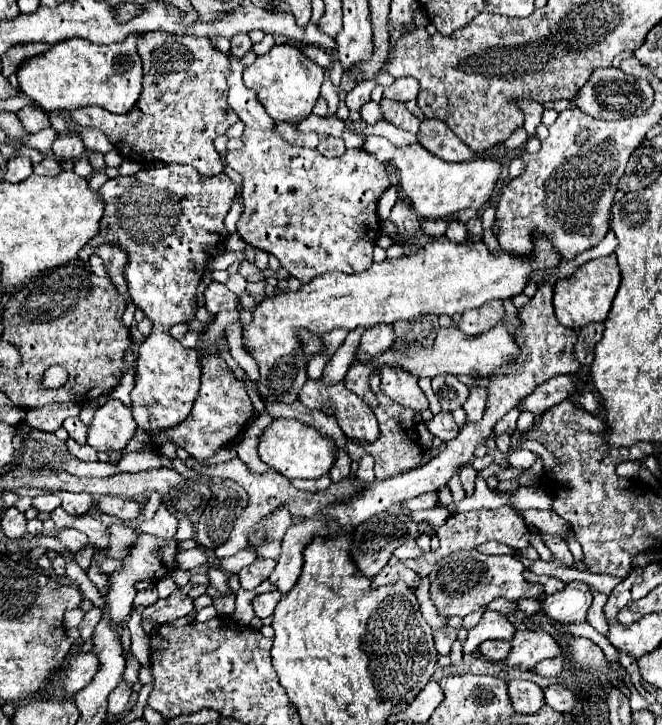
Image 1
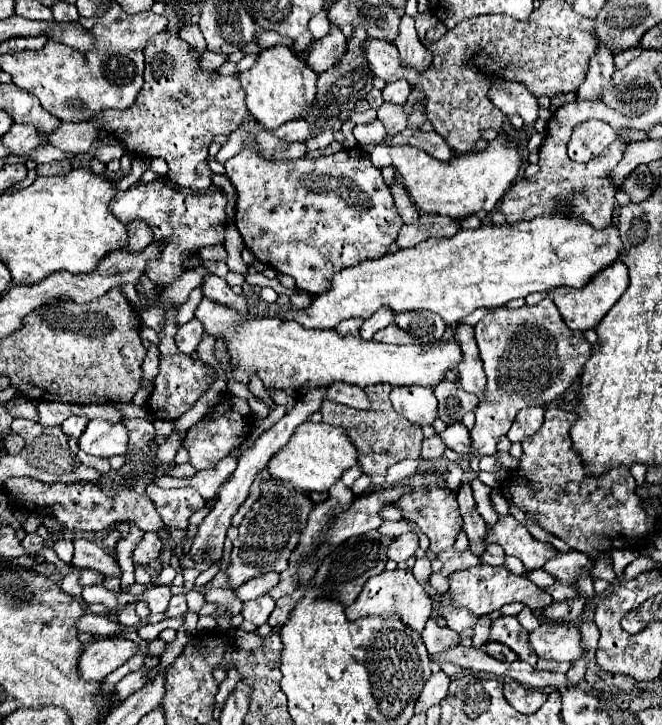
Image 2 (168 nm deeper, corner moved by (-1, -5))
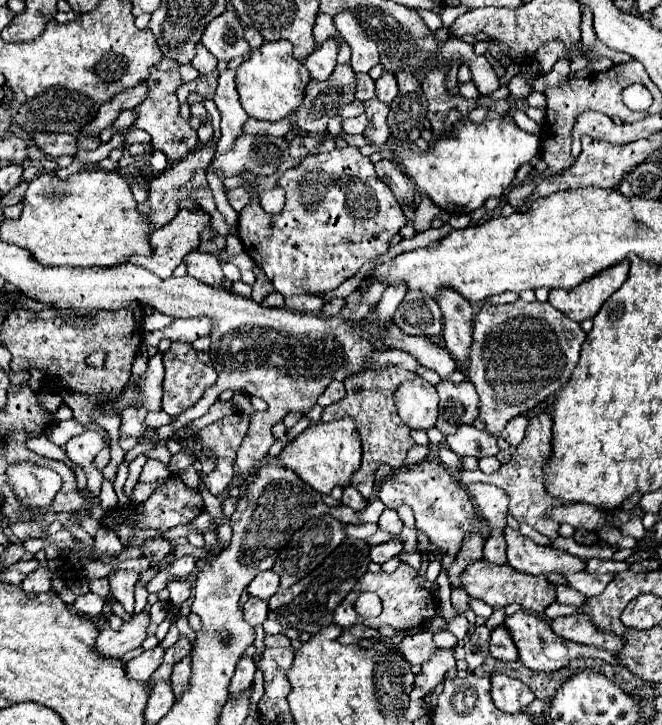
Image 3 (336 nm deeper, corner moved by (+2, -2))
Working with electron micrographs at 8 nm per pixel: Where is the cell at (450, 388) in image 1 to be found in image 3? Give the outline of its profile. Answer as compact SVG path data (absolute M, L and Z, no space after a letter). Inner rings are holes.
M440 380L436 384L440 396L440 416L436 426L444 436L456 432L462 424L472 424L478 418L478 394L470 380L458 384Z

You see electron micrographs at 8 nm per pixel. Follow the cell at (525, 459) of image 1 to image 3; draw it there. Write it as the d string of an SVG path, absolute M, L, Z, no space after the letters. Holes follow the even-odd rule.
M464 424L462 428L458 428L452 436L446 438L446 442L448 442L448 448L458 456L484 458L484 456L496 456L500 452L496 438L492 438L484 430L478 430L470 424Z

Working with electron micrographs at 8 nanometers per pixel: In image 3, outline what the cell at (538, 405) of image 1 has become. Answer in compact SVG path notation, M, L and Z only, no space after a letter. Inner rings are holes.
M518 416L518 418L512 418L508 422L508 426L502 430L502 438L510 444L510 446L518 446L524 438L524 432L528 428L528 418L526 416Z

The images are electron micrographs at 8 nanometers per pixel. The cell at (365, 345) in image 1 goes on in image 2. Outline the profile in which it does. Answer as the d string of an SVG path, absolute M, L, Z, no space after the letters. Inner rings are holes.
M391 323L389 327L385 327L383 331L377 331L373 339L375 341L383 341L383 343L393 343L393 345L407 345L407 343L417 343L419 345L417 339L413 339L411 335L407 335L405 331L401 331L395 323Z

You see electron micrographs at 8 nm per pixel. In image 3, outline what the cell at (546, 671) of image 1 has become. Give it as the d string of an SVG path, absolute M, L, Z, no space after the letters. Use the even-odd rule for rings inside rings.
M516 612L514 616L508 616L504 620L504 628L508 630L508 634L512 636L516 648L518 648L518 656L520 656L520 662L534 670L534 672L556 672L556 670L562 670L564 666L568 666L572 660L576 660L578 656L580 658L600 658L604 662L610 662L610 664L616 664L616 654L610 654L610 652L604 652L604 650L598 650L598 648L588 648L588 646L582 646L582 644L572 644L572 642L566 642L562 638L558 638L550 626L536 618L534 614L530 612Z

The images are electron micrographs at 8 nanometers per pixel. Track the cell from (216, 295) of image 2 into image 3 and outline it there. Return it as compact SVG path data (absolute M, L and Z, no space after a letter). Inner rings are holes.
M190 252L186 258L184 258L186 266L188 266L188 274L212 288L224 288L222 286L222 280L224 280L224 274L222 274L222 266L218 262L216 256L212 254L204 254L204 252Z

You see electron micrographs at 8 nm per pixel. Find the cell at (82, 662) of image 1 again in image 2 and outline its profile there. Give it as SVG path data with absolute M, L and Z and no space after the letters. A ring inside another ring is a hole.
M97 637L85 645L79 659L79 673L85 681L103 681L137 653L137 645L123 637Z

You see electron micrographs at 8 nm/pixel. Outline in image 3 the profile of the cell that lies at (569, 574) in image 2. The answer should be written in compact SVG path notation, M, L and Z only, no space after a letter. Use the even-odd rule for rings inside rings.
M584 568L584 570L580 570L576 574L568 574L564 578L572 588L576 588L586 598L590 598L590 596L600 594L608 586L608 582L614 578L614 574L592 574Z

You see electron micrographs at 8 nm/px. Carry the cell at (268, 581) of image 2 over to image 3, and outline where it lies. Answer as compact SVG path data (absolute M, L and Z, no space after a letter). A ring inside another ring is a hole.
M266 570L266 572L260 572L246 588L246 592L250 596L256 596L260 600L268 600L274 592L278 590L278 576L276 572L272 570Z

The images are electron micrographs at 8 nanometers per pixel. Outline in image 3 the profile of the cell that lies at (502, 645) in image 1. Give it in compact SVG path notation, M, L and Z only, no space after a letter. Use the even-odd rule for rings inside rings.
M498 626L492 630L490 654L498 660L518 660L518 650L516 650L510 634L506 632L506 628Z

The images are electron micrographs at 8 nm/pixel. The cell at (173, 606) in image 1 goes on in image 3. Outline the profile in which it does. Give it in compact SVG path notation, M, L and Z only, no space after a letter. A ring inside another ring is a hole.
M170 580L166 588L170 590L170 600L168 602L172 606L184 604L190 598L190 594L192 594L192 586L186 580Z

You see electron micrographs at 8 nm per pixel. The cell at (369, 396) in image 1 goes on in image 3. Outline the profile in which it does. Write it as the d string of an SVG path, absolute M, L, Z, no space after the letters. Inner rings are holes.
M334 380L332 384L328 384L328 388L324 390L324 394L318 398L318 404L324 408L324 406L330 406L330 404L342 400L344 396L346 396L346 388L344 388L344 384Z

